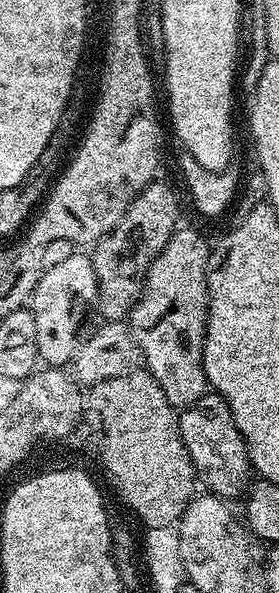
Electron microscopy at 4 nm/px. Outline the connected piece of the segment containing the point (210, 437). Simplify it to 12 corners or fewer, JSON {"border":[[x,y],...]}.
{"border":[[207,392],[178,426],[197,480],[241,498],[250,453],[225,399]]}

